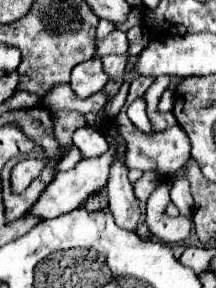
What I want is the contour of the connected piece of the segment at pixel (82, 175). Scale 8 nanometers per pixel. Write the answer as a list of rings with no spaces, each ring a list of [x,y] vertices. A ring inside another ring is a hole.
[[[111,132],[107,134],[107,142],[109,149],[102,156],[82,158],[73,170],[59,172],[55,176],[55,180],[45,188],[45,192],[41,194],[41,198],[35,202],[35,206],[31,208],[31,212],[37,214],[37,216],[41,216],[43,220],[57,218],[61,214],[67,214],[67,212],[83,206],[85,200],[89,200],[91,196],[97,196],[101,190],[105,190],[105,184],[107,184],[107,178],[109,178],[109,168],[113,164],[113,136],[111,136]]]

